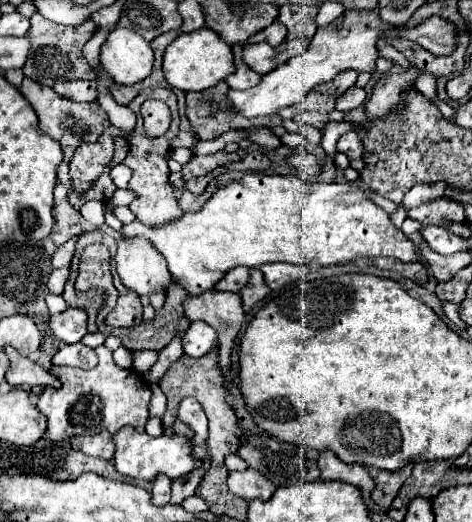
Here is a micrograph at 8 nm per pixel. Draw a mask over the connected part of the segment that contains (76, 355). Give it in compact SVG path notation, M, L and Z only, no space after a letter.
M83 343L63 345L53 355L53 365L69 365L69 367L81 367L81 369L93 369L97 365L97 355L93 349L89 349Z

